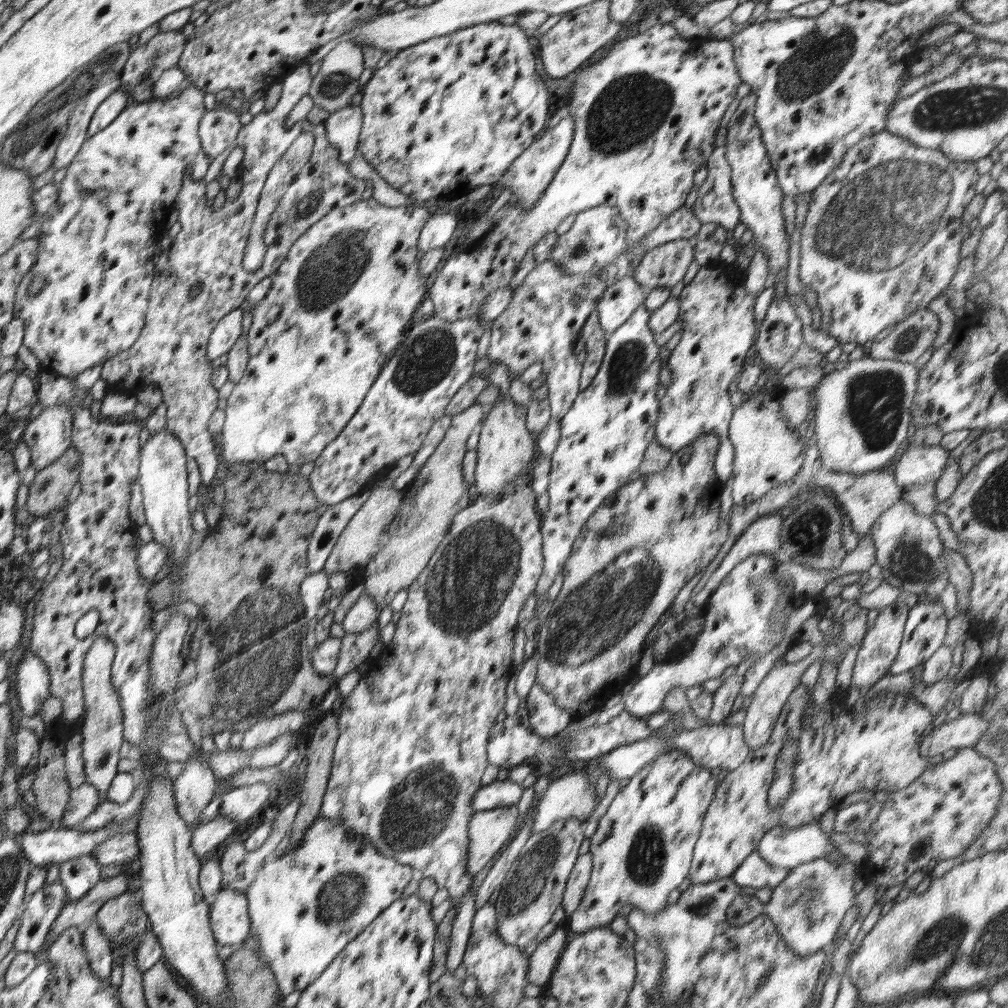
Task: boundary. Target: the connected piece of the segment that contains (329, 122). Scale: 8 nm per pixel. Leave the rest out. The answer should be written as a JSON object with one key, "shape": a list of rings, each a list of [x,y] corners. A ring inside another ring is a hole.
{"shape":[[[351,104],[331,112],[324,122],[328,142],[338,149],[339,161],[346,164],[347,168],[359,147],[362,123],[361,108]]]}

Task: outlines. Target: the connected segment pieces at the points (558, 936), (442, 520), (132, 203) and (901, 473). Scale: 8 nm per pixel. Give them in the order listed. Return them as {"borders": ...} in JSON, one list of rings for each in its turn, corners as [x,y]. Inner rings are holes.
{"borders":[[[[557,926],[546,940],[538,943],[536,950],[529,956],[529,969],[526,973],[529,984],[547,986],[567,942],[567,930]]],[[[474,403],[466,410],[455,414],[451,418],[450,428],[444,438],[408,486],[403,487],[402,490],[389,490],[387,487],[382,487],[370,492],[366,502],[356,511],[347,528],[338,537],[335,547],[323,566],[323,571],[326,574],[346,573],[354,568],[360,568],[365,573],[362,594],[367,594],[375,602],[377,610],[384,610],[390,605],[397,592],[407,589],[424,570],[436,547],[452,525],[455,514],[471,503],[468,495],[470,484],[463,475],[463,460],[467,453],[466,440],[472,434],[472,430],[480,424],[482,418],[484,418],[484,410],[479,403]]],[[[186,83],[186,88],[175,98],[161,99],[153,101],[143,101],[137,103],[131,101],[126,108],[106,127],[104,130],[90,136],[83,144],[78,155],[68,166],[66,176],[61,181],[58,195],[58,209],[46,221],[46,225],[39,237],[39,258],[38,262],[30,272],[23,278],[19,285],[18,295],[15,297],[15,318],[24,321],[23,345],[32,351],[32,354],[40,361],[41,370],[49,371],[73,380],[80,372],[84,372],[91,366],[106,363],[123,350],[128,350],[139,337],[145,324],[146,310],[148,310],[148,294],[150,294],[150,282],[154,282],[155,273],[152,262],[152,252],[154,252],[154,242],[162,240],[160,238],[165,230],[165,224],[170,212],[174,208],[174,201],[182,188],[184,172],[191,168],[191,179],[202,180],[208,166],[211,163],[210,157],[204,152],[199,135],[199,124],[202,115],[205,113],[203,104],[204,92],[196,88],[191,83]],[[42,276],[44,278],[44,289],[36,295],[28,293],[30,282]]],[[[939,444],[932,446],[912,445],[904,449],[898,461],[889,466],[898,486],[909,489],[929,482],[936,482],[948,460],[949,451]]]]}

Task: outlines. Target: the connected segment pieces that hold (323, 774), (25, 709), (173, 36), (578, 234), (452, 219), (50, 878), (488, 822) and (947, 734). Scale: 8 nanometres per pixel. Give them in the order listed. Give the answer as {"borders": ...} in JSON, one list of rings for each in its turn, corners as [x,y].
{"borders":[[[[332,711],[324,716],[324,720],[318,724],[318,728],[312,736],[312,742],[308,746],[306,758],[308,766],[306,766],[306,774],[304,774],[304,782],[302,782],[302,792],[299,794],[300,807],[294,822],[291,824],[292,837],[290,839],[288,849],[290,853],[299,845],[301,836],[308,830],[309,824],[312,824],[313,818],[320,813],[320,808],[327,790],[327,782],[331,776],[331,768],[333,764],[333,754],[336,746],[340,730],[337,724],[337,711]]],[[[31,649],[26,651],[16,668],[16,696],[23,714],[40,715],[40,707],[44,700],[51,696],[50,675],[46,664]]],[[[181,30],[160,31],[148,42],[139,46],[129,55],[125,65],[121,68],[124,75],[124,90],[140,82],[143,74],[153,64],[158,64],[158,71],[176,66],[184,52],[188,36],[184,36]]],[[[608,203],[579,212],[568,232],[556,236],[550,261],[556,261],[568,275],[600,275],[627,248],[628,223]]],[[[433,210],[431,217],[420,231],[418,249],[423,252],[442,248],[456,230],[456,213]]],[[[80,855],[64,863],[46,866],[46,884],[59,881],[66,889],[69,902],[82,899],[103,878],[99,862],[94,856]]],[[[517,806],[475,812],[468,825],[468,875],[474,877],[502,848],[518,822]]],[[[960,714],[955,720],[936,727],[927,738],[923,738],[919,744],[919,754],[932,758],[950,749],[974,748],[982,734],[988,730],[988,724],[990,722],[983,720],[980,714]]]]}

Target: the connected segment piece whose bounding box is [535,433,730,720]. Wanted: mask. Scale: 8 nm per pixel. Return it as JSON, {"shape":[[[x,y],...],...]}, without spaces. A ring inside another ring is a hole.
{"shape":[[[708,433],[698,439],[694,439],[686,447],[677,450],[670,459],[668,466],[657,473],[640,475],[636,480],[627,482],[616,492],[604,499],[604,502],[594,511],[591,517],[582,528],[582,532],[574,539],[572,552],[566,559],[565,565],[561,570],[563,574],[563,585],[559,595],[552,601],[552,608],[546,618],[543,618],[537,625],[537,677],[535,682],[545,688],[555,700],[555,703],[569,712],[575,720],[586,716],[590,712],[603,709],[605,702],[616,693],[620,693],[622,688],[632,682],[637,676],[638,664],[644,652],[646,636],[659,624],[660,616],[671,607],[680,589],[716,556],[716,553],[724,544],[728,532],[730,532],[729,515],[725,521],[720,521],[720,494],[723,489],[724,481],[716,476],[714,468],[715,454],[720,446],[719,436]]]}

